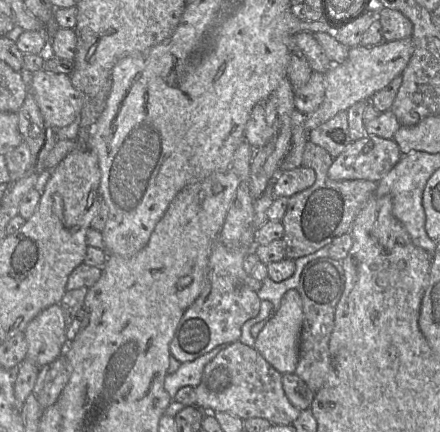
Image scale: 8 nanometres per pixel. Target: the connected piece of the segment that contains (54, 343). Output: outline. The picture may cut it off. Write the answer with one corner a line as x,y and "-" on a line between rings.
59,304
51,305
31,320
24,333
28,344
26,359
38,367
51,365
68,345
66,324

